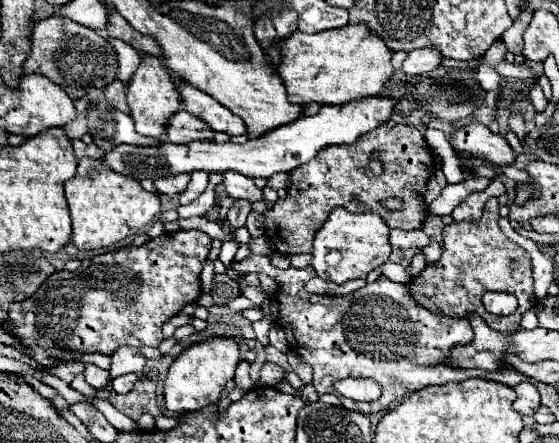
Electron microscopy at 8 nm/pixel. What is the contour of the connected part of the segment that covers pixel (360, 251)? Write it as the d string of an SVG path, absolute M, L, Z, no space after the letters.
M342 207L334 209L322 229L316 233L312 249L312 267L316 275L324 281L346 283L350 279L366 279L368 273L380 267L390 257L388 225L378 213L350 213Z

